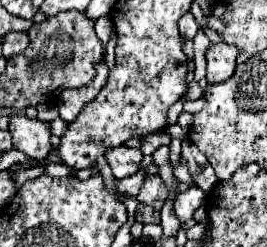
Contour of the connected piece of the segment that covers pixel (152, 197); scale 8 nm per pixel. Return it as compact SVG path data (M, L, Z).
M150 175L150 177L146 179L146 183L142 185L140 193L138 193L140 203L150 205L150 207L156 209L156 211L162 209L166 197L168 197L168 191L166 191L166 185L164 185L164 181L160 179L160 175Z

